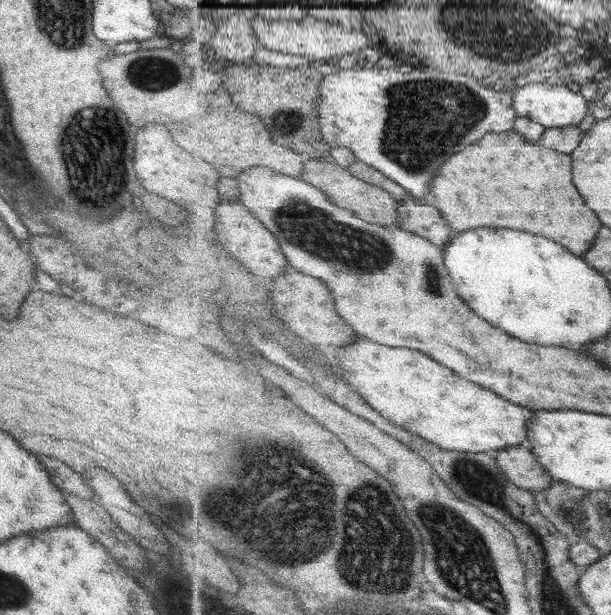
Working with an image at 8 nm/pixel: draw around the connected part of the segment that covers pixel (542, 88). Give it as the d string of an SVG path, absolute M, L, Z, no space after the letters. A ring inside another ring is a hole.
M531 83L513 90L514 107L518 116L539 122L546 128L577 126L589 114L589 102L575 86Z

